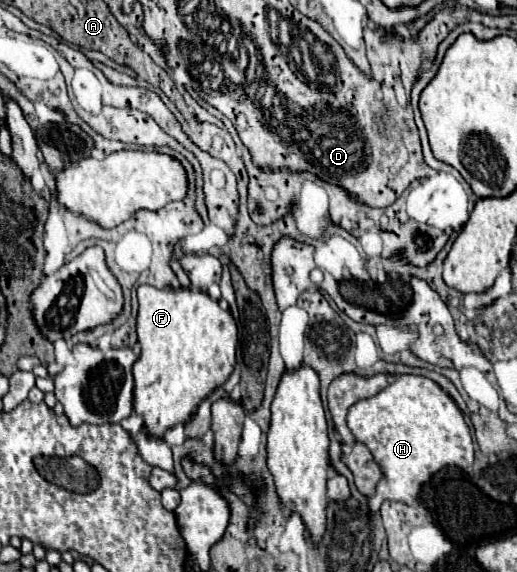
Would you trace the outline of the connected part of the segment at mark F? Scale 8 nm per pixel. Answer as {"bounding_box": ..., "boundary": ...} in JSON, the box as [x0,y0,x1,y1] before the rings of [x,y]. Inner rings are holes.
{"bounding_box":[132,287,238,437],"boundary":[[[138,287],[138,343],[142,353],[132,367],[134,373],[134,411],[142,413],[146,431],[150,435],[162,437],[164,431],[176,423],[186,423],[192,411],[198,407],[202,399],[206,399],[218,385],[222,385],[232,369],[234,369],[234,351],[238,343],[238,327],[230,309],[220,307],[216,299],[212,299],[204,291],[196,289],[172,289],[172,287]]]}

